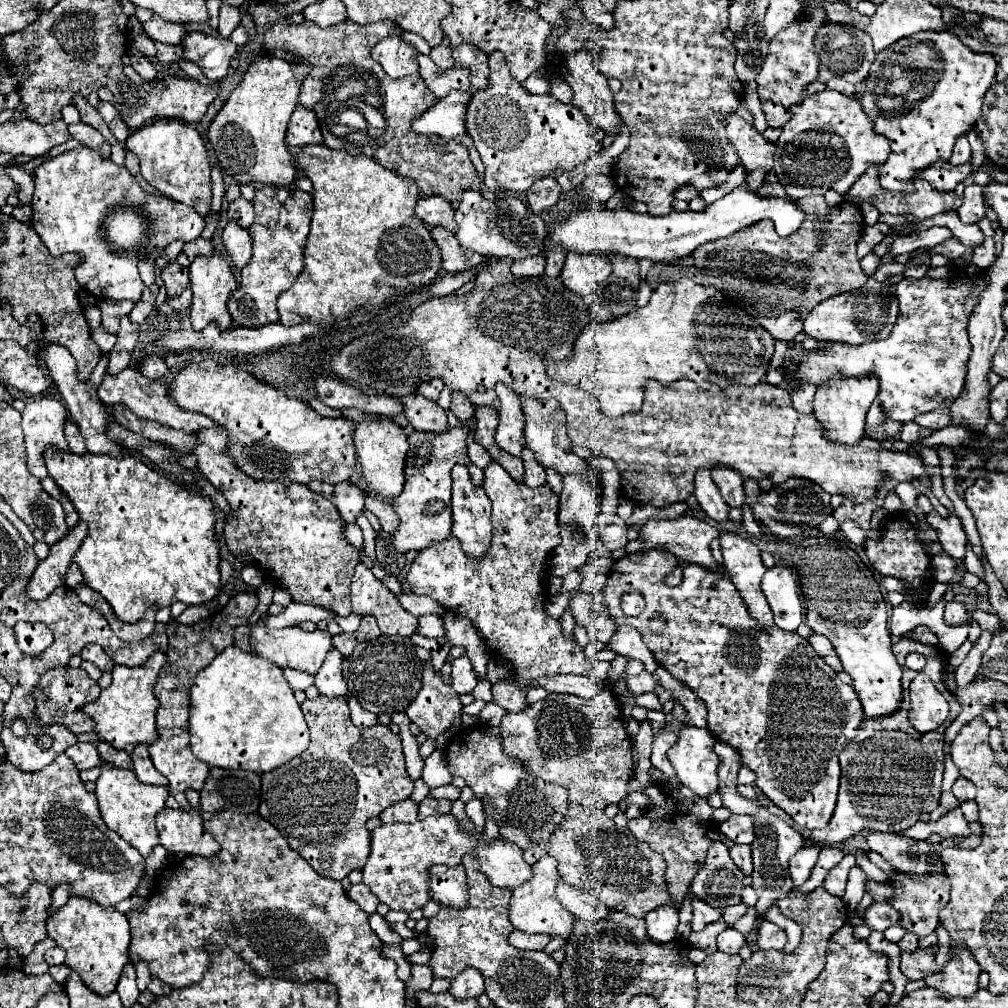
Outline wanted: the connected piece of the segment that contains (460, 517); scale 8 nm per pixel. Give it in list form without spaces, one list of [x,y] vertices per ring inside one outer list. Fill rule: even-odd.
[[[456,465],[452,469],[452,533],[462,543],[466,555],[484,555],[486,547],[490,545],[490,499],[480,485],[472,483],[466,465]]]

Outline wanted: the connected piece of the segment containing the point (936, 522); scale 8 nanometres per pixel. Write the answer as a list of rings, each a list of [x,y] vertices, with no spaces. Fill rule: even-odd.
[[[932,509],[926,515],[926,523],[936,529],[938,541],[942,543],[944,551],[948,555],[952,555],[956,561],[962,561],[964,553],[966,553],[966,533],[962,527],[962,519],[956,513],[942,517],[942,515],[938,515],[936,509]]]

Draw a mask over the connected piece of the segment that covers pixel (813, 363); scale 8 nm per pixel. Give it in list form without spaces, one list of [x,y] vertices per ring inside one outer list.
[[[954,273],[954,275],[950,275],[948,277],[948,281],[944,281],[944,279],[930,279],[930,277],[922,277],[922,279],[904,279],[904,281],[900,281],[898,283],[898,287],[896,287],[896,295],[898,295],[898,303],[900,303],[900,315],[898,315],[898,321],[896,321],[896,325],[894,325],[894,329],[892,329],[892,333],[890,333],[890,337],[888,339],[882,339],[882,341],[870,341],[870,343],[862,343],[862,345],[848,345],[848,343],[826,343],[822,349],[818,347],[818,349],[804,349],[802,351],[802,361],[798,361],[796,363],[796,367],[794,367],[794,373],[788,377],[788,381],[790,381],[790,385],[794,387],[794,389],[798,389],[800,385],[806,385],[806,383],[812,383],[812,385],[816,385],[816,387],[820,387],[820,385],[828,385],[834,377],[840,377],[840,379],[846,379],[846,377],[868,377],[868,375],[876,375],[878,377],[878,381],[880,381],[880,393],[878,393],[878,401],[880,401],[880,407],[882,407],[882,411],[890,417],[890,419],[894,419],[894,421],[912,421],[916,415],[920,415],[920,413],[928,413],[928,411],[934,411],[934,409],[938,409],[938,407],[950,407],[954,401],[956,401],[956,397],[960,395],[960,391],[962,391],[962,387],[964,387],[964,377],[966,377],[966,359],[968,359],[968,355],[970,355],[970,341],[968,341],[968,335],[966,335],[966,323],[968,323],[968,315],[970,315],[970,307],[974,307],[974,299],[978,299],[978,291],[982,291],[982,283],[984,283],[984,279],[986,279],[986,275],[984,273],[980,273],[980,275],[970,275],[970,273]]]

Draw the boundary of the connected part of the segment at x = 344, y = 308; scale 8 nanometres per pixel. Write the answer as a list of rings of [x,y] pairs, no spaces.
[[[326,145],[302,147],[296,153],[296,165],[314,185],[314,215],[304,247],[304,269],[296,283],[278,297],[282,325],[296,325],[304,319],[330,325],[334,319],[348,317],[358,307],[376,309],[398,293],[416,291],[438,275],[440,251],[424,223],[414,215],[414,199],[420,195],[420,191],[412,179],[384,169],[370,157],[354,157]]]

